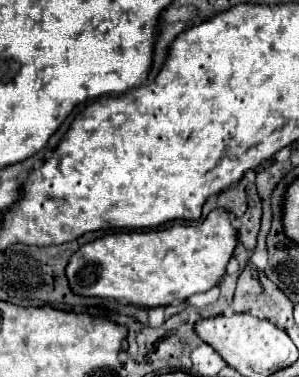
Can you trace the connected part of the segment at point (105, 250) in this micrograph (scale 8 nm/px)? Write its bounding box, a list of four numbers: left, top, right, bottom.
[67,208,237,308]

